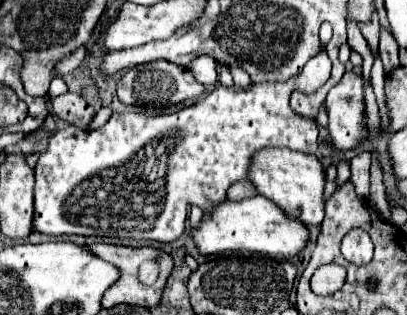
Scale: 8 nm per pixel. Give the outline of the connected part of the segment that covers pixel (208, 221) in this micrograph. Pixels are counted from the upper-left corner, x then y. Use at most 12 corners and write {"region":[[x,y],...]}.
{"region":[[263,196],[219,202],[189,236],[203,256],[293,256],[305,224]]}

